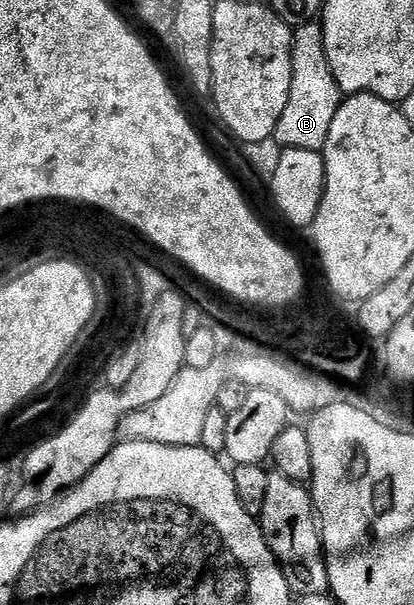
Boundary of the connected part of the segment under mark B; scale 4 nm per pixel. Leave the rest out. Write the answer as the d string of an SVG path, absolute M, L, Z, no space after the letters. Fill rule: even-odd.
M318 21L306 22L294 31L291 63L293 80L289 88L289 104L285 104L281 120L277 120L274 141L279 141L278 145L283 148L322 151L325 140L329 140L333 116L337 116L337 108L343 103L345 95L337 80L333 80L333 68L329 68L329 56L325 52L323 28Z

